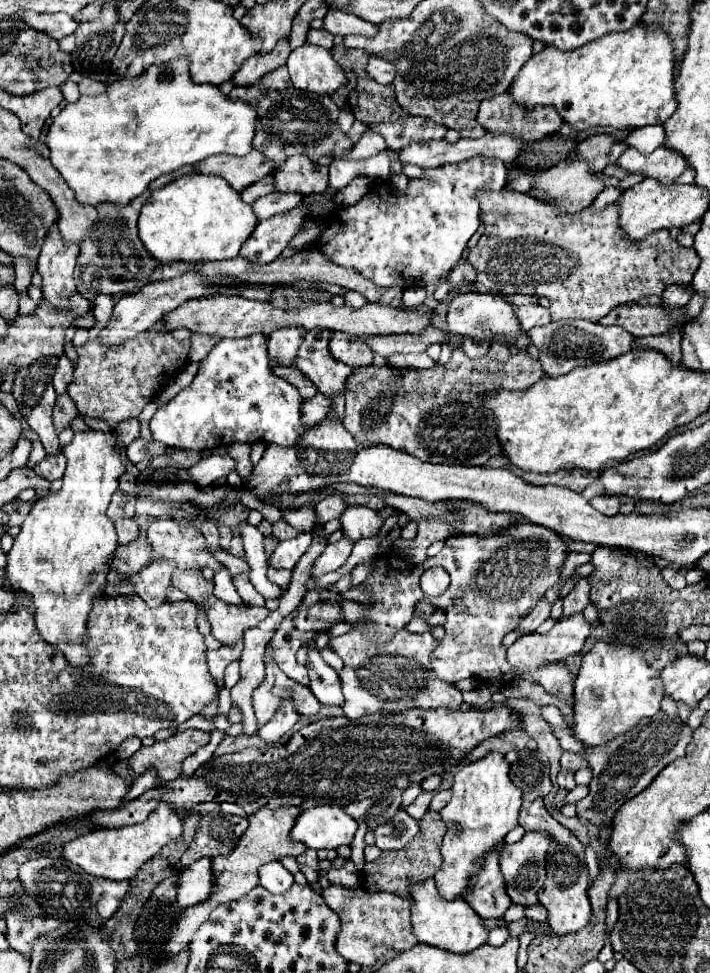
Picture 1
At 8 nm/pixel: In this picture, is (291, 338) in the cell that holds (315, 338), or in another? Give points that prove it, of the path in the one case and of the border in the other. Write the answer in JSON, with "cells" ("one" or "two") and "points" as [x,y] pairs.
{"cells":"two","points":[[291,365],[293,362],[295,362],[297,352],[299,351],[300,345],[303,343],[307,330]]}

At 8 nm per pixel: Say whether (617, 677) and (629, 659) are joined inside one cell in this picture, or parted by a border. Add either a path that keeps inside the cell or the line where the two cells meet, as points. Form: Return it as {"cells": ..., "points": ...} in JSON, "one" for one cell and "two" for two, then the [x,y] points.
{"cells":"one","points":[[624,668]]}

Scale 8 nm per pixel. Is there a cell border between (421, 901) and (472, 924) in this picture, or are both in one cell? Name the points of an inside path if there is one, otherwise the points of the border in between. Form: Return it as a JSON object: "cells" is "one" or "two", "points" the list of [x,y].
{"cells":"one","points":[[429,910]]}

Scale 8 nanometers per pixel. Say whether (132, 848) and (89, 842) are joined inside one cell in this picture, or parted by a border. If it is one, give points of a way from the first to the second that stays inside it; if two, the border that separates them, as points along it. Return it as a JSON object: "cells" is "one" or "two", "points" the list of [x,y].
{"cells":"one","points":[[108,844]]}

